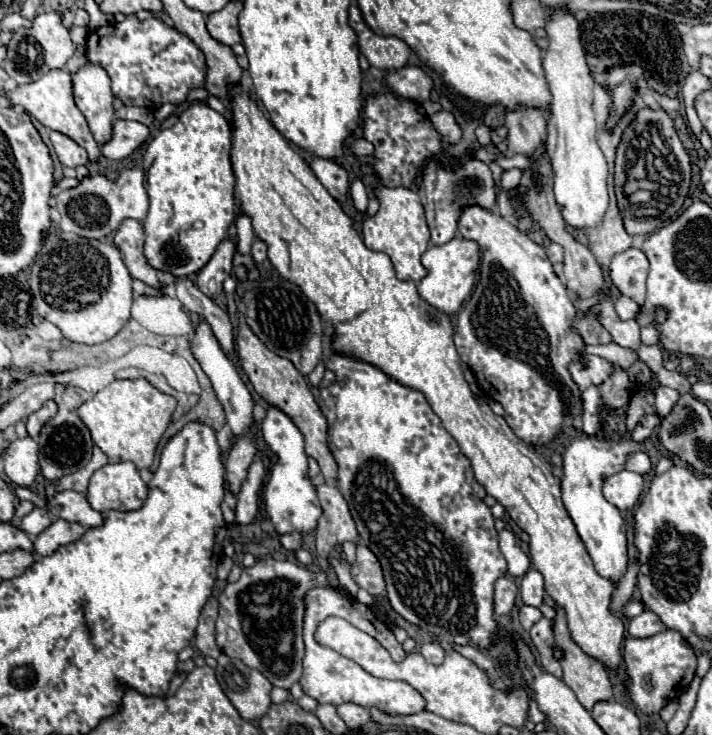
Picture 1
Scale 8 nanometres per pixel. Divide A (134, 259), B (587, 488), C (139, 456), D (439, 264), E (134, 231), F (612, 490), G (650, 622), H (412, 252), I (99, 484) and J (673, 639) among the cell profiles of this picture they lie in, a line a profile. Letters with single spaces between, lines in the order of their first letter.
A E
B
C
D
F
G
H
I
J

